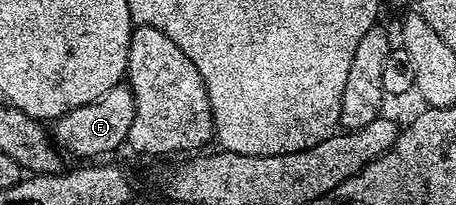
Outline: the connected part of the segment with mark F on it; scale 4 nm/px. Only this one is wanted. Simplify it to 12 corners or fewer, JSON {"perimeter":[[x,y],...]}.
{"perimeter":[[122,83],[57,118],[66,154],[101,159],[128,142],[135,97]]}

